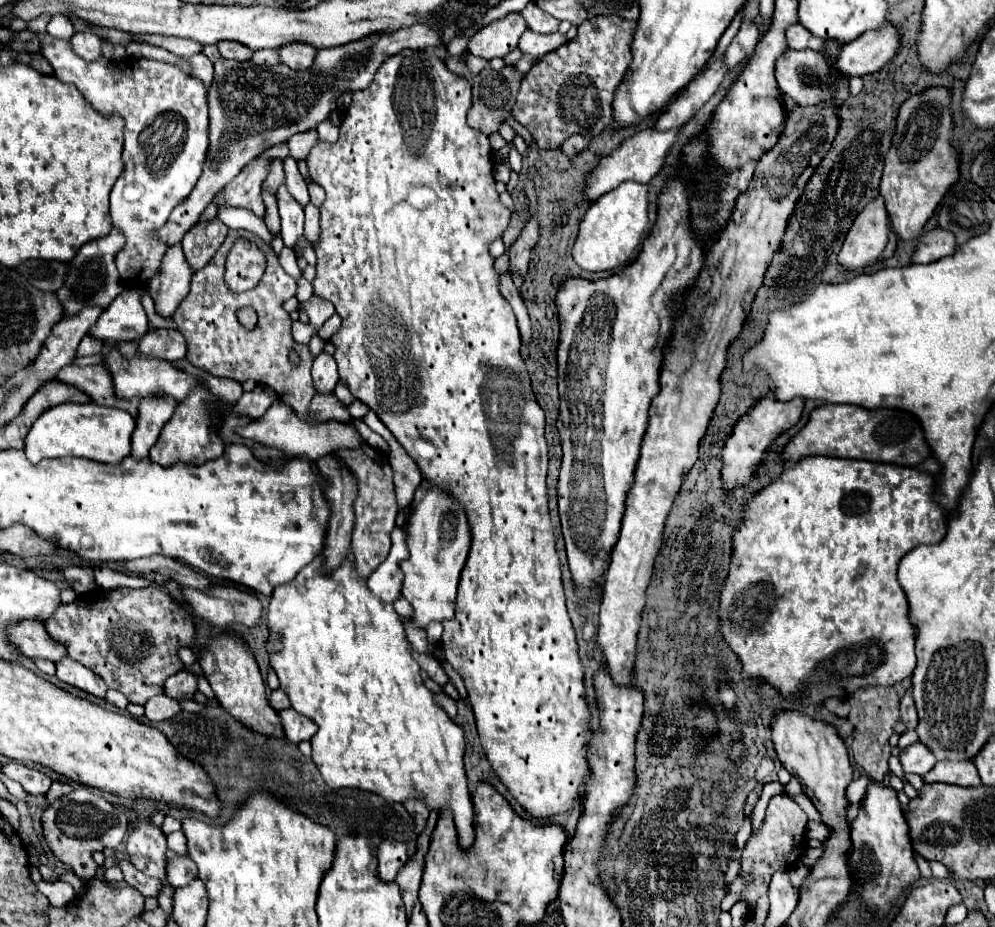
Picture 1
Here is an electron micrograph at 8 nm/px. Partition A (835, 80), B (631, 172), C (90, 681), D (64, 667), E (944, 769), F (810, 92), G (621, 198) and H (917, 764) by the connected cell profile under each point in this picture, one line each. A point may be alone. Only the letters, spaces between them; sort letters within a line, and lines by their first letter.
A F
B
C D
E
G
H

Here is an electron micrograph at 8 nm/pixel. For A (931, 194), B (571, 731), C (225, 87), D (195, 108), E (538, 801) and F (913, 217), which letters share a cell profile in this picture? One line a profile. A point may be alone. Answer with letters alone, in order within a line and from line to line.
A F
B E
C
D

